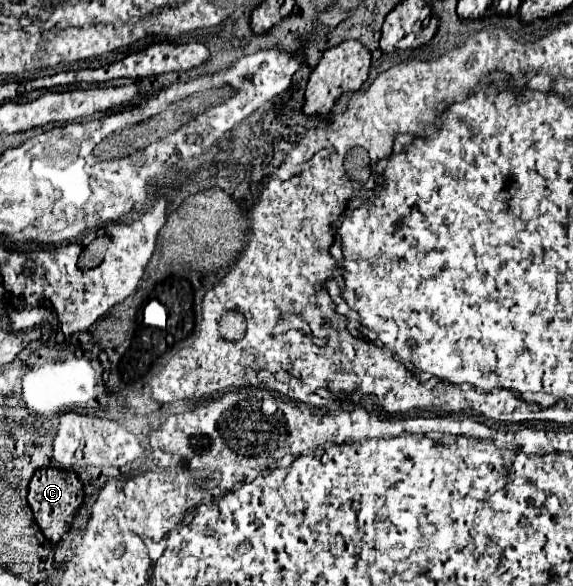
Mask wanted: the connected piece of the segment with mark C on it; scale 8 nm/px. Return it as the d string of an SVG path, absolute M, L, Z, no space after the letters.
M39 469L33 479L29 481L29 505L33 509L35 521L41 527L43 535L57 545L63 535L71 529L71 523L79 511L79 507L83 505L85 493L83 493L83 483L79 481L77 473L73 471L61 471L61 469Z

